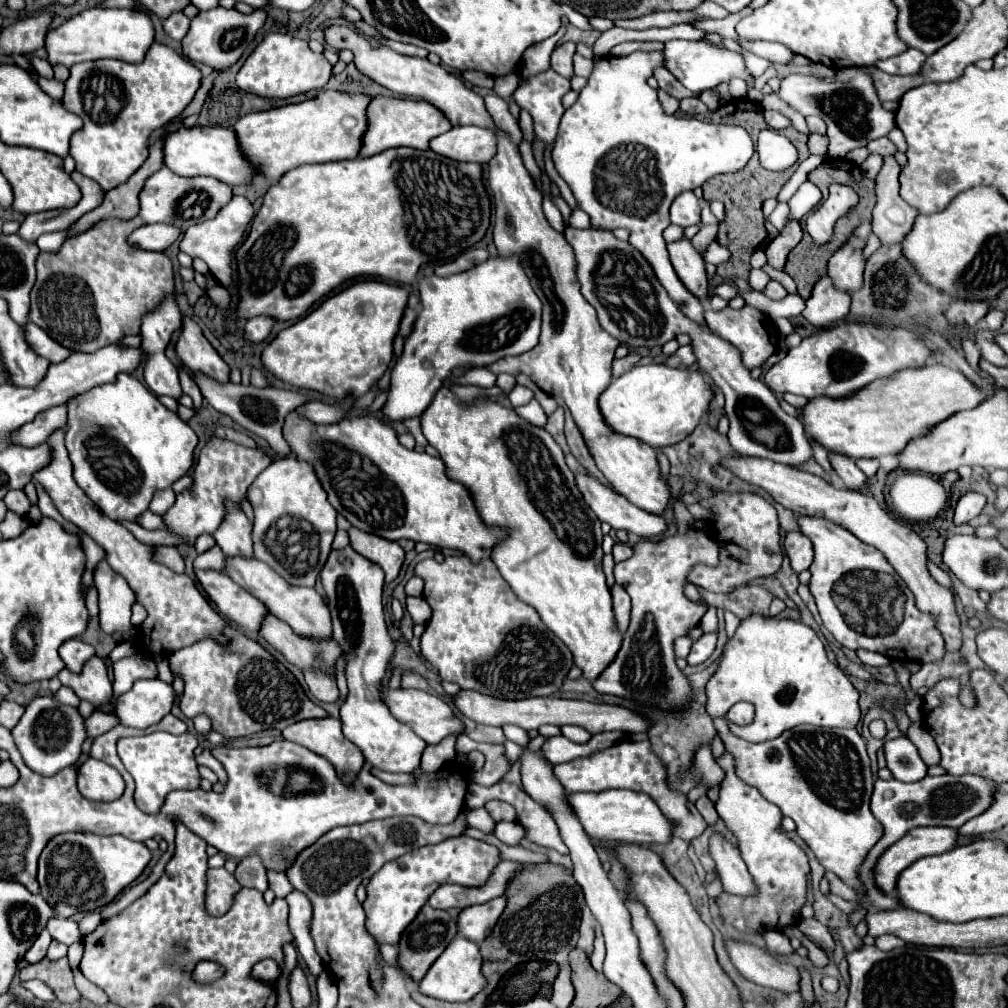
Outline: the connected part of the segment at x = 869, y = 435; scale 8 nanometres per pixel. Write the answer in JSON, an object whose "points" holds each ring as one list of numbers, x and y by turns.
{"points":[[930,363,922,369,908,369,900,371,892,379,882,379,880,383,868,385,864,391,858,391,850,399,842,401,830,401,830,399,814,399,810,401,802,411,802,423,808,429,808,437,822,443,828,451,840,451,848,457,860,459,860,457,882,457,888,453,900,453,912,439,918,439,922,435,928,435,932,427,948,419,950,415,974,409,978,407,988,393,972,383,968,377,964,377,960,371,942,365,942,363]]}

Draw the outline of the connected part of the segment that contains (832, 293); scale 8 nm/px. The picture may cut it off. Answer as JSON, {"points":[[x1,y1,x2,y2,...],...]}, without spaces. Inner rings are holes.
{"points":[[826,275,814,285,814,291,806,301,806,309,802,315,816,329,828,329,838,321,842,321,848,315,848,309,850,309,850,295,838,289]]}

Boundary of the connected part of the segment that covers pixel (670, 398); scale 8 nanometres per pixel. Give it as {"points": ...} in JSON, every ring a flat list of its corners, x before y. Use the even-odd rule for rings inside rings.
{"points":[[660,363,636,365,600,395,600,409,606,423,616,431,636,437,650,447,666,447,688,437,690,431,710,411,714,389,700,369,666,367]]}

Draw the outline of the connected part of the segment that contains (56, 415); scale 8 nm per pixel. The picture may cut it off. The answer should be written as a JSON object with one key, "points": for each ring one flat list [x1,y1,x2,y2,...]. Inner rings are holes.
{"points":[[58,405,58,407,50,407,48,411,42,411,36,415,36,419,28,425,24,425,16,435,14,435,14,445,40,445,46,443,46,439,58,431,58,429,66,429,68,425,68,405]]}

